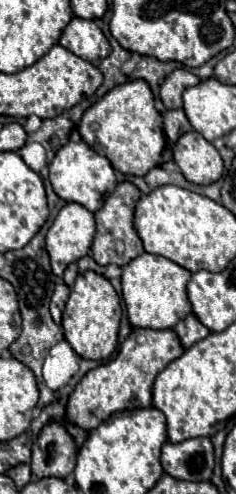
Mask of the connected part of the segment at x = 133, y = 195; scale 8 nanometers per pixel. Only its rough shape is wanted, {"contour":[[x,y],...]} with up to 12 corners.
{"contour":[[119,182],[95,212],[91,258],[127,266],[143,254],[133,228],[141,192]]}

